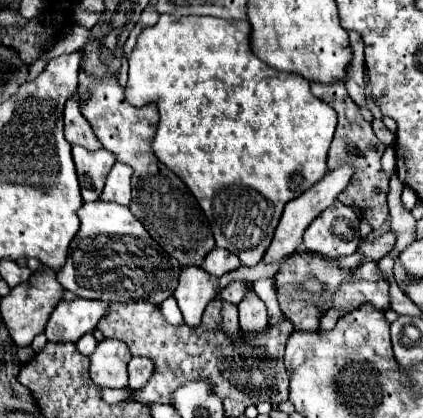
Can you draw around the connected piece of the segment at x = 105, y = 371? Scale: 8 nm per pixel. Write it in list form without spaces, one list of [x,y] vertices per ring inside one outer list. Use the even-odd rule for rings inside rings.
[[[102,341],[90,359],[90,377],[96,385],[112,389],[128,387],[128,361],[132,355],[122,341]]]

